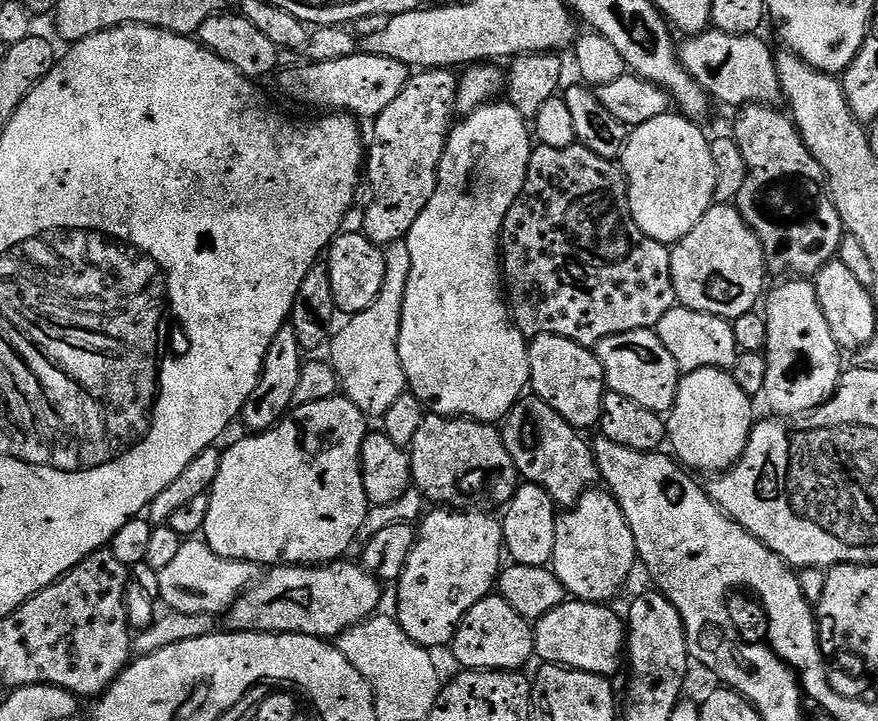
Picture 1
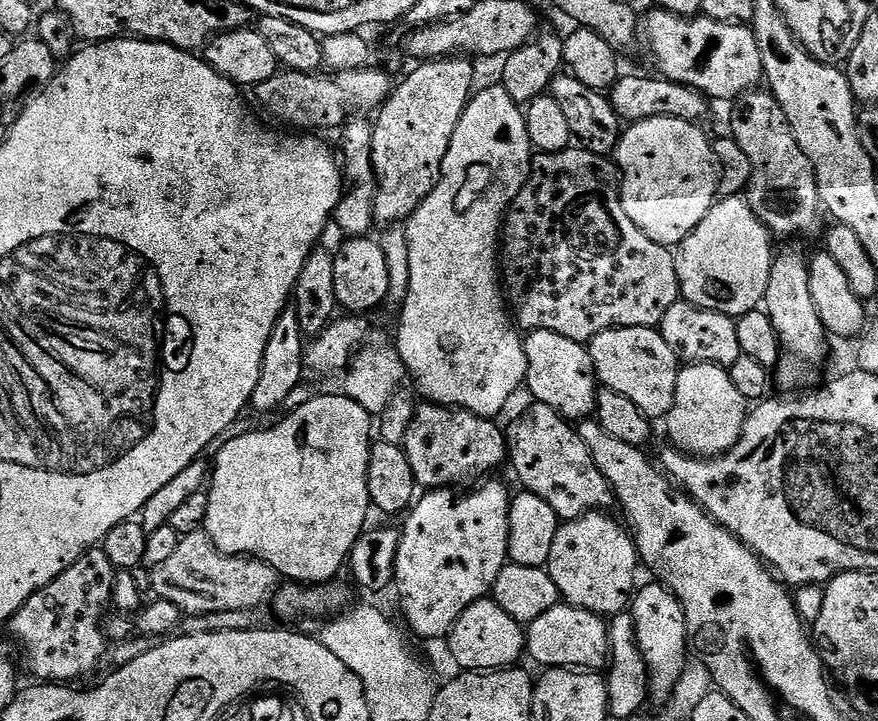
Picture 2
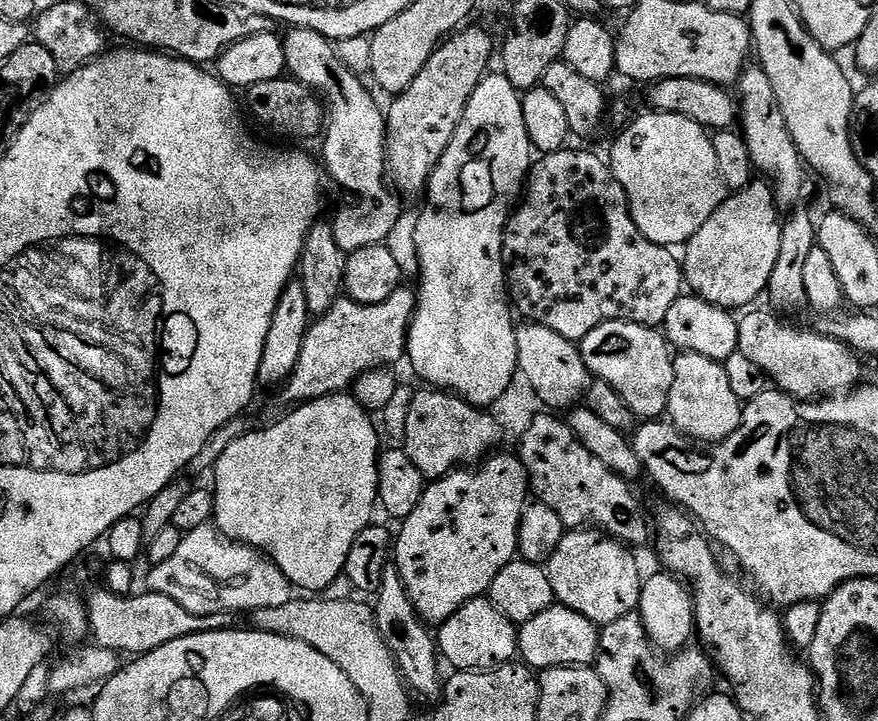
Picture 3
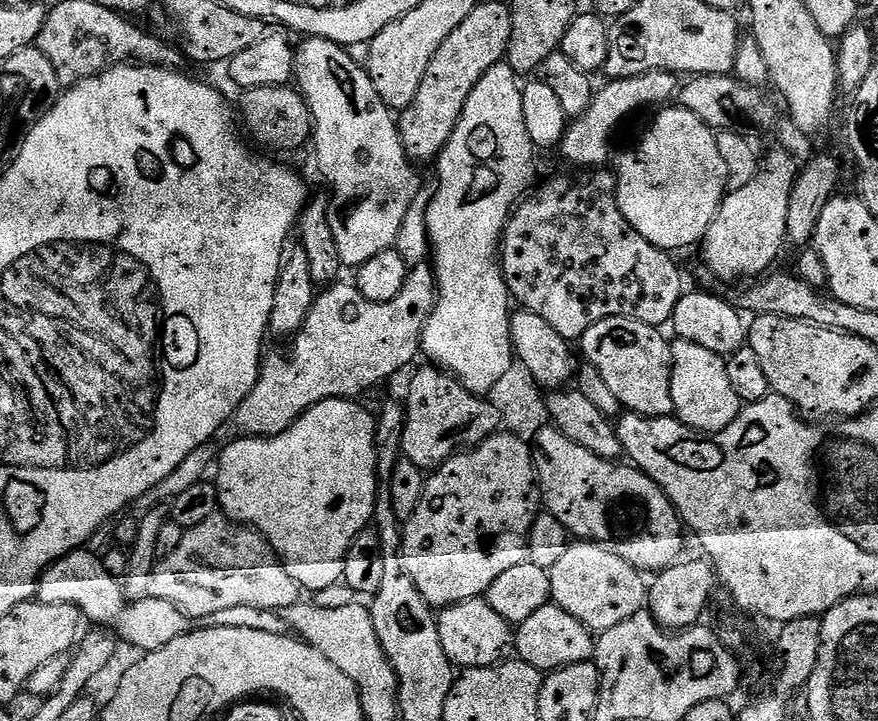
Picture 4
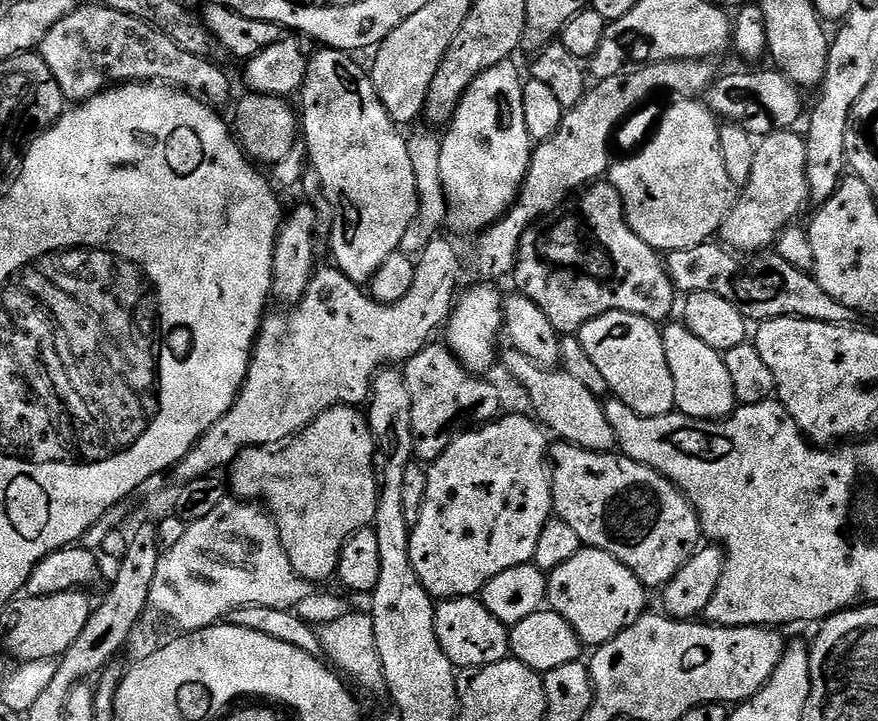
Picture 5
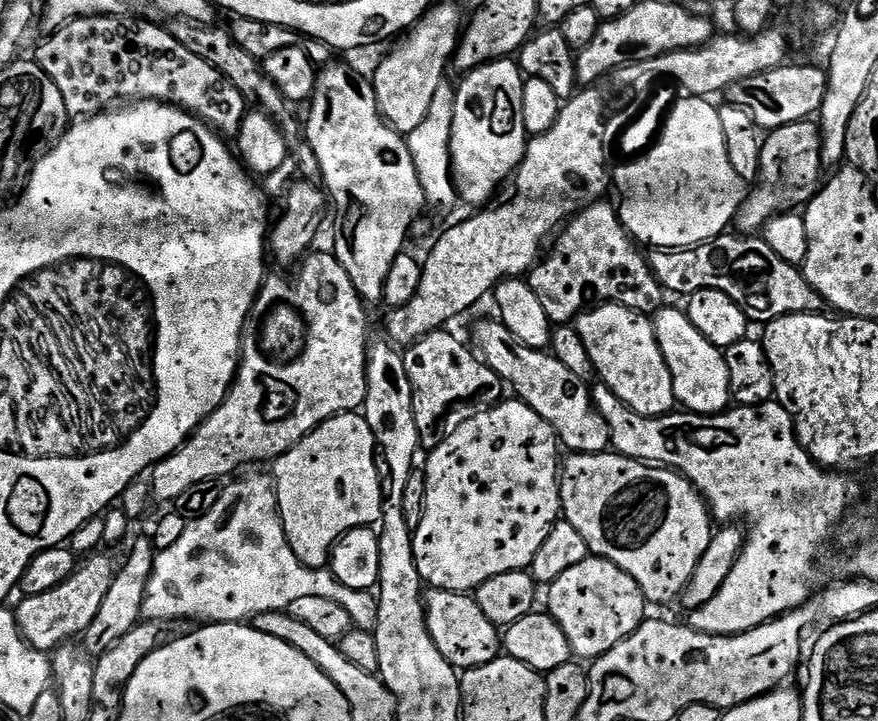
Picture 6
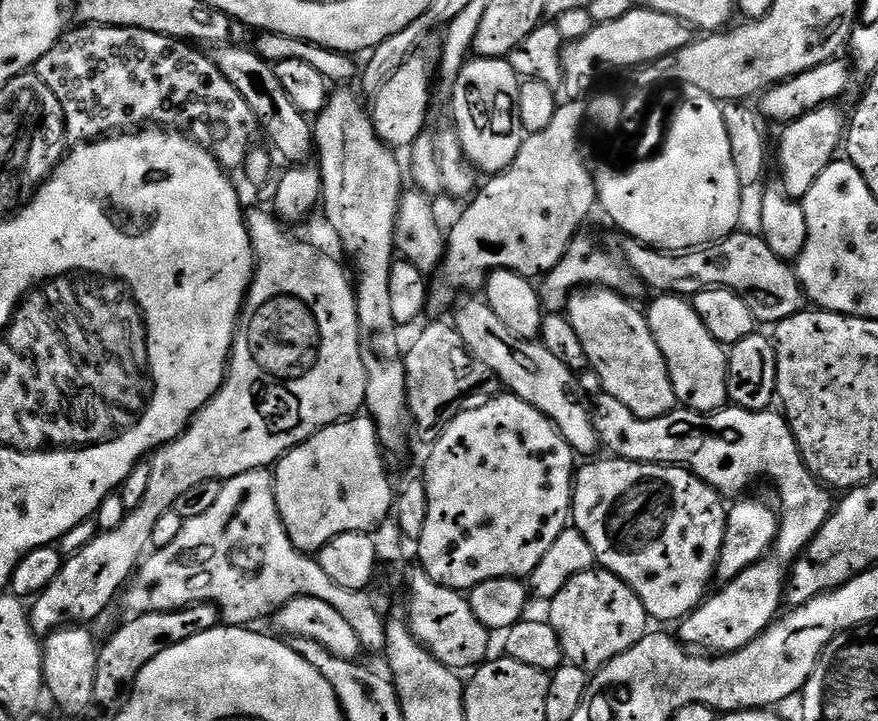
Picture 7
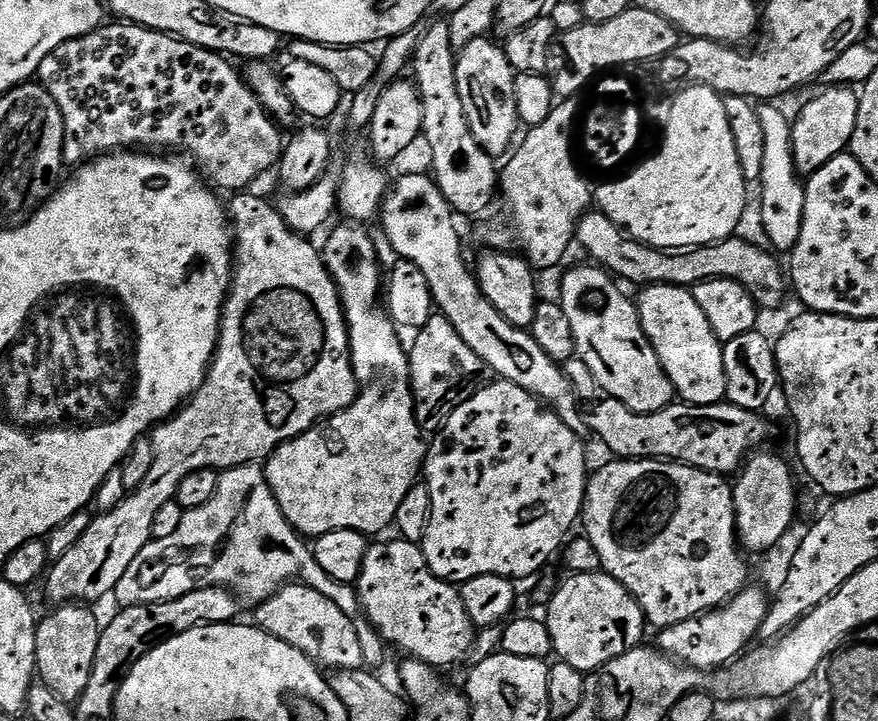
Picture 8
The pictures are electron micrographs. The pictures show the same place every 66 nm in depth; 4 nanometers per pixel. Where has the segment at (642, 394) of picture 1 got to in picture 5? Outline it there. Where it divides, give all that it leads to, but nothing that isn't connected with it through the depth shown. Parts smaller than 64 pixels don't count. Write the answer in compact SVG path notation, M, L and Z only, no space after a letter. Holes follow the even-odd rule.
M607 312L586 322L578 335L615 399L630 406L639 416L666 416L676 408L674 378L666 362L664 337L653 321L638 314Z

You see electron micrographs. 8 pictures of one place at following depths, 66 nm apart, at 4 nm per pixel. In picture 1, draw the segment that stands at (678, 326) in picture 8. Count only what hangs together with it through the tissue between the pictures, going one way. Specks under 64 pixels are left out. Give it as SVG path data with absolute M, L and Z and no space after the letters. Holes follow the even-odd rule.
M703 368L687 373L678 386L672 411L667 413L667 443L671 455L685 469L719 474L740 461L754 427L753 397L742 394L731 371L722 368Z

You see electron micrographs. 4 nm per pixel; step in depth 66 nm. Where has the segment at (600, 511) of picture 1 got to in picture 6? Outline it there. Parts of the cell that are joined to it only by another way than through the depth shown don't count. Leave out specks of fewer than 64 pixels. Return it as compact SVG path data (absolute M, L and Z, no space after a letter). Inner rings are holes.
M589 555L588 559L578 562L578 566L570 566L566 574L547 585L546 592L548 615L562 626L562 634L566 634L566 642L570 642L573 657L584 662L597 660L606 654L606 650L614 650L618 642L634 634L646 619L646 601L638 582L634 582L626 570L600 556Z

